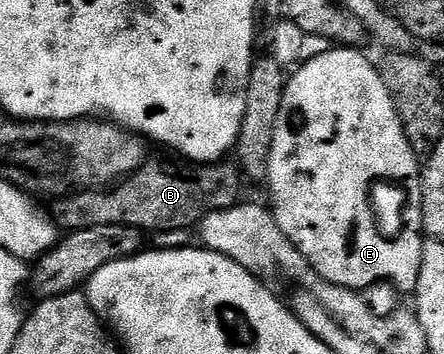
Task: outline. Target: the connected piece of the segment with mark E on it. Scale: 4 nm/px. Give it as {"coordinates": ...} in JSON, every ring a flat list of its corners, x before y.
{"coordinates":[[331,47,331,52,322,52,307,59,301,66,293,69,286,81,286,89,282,95,280,118,276,122,276,130,272,138,272,154,268,162,266,180,270,184,269,207,272,209,280,230,304,254,304,258,330,284,339,284,345,288,366,290,369,284,378,284,381,280,391,280,400,291,413,293,416,282,420,278,420,262,424,233,422,231,422,174,420,160,410,145,410,137,402,129,403,117,396,110,390,97,388,86,384,82,381,71,373,64,362,50,357,47]]}

